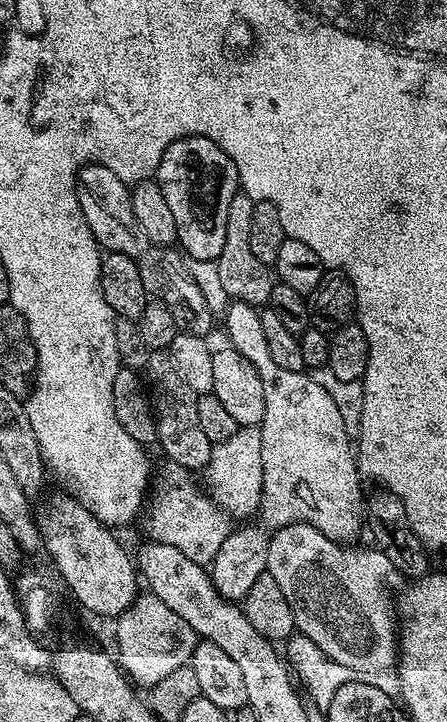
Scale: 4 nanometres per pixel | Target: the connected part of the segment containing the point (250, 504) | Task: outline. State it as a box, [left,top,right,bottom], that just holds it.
[206,427,262,518]

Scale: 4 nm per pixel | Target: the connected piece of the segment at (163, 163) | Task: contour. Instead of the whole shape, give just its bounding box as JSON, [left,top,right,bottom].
[154,136,240,261]

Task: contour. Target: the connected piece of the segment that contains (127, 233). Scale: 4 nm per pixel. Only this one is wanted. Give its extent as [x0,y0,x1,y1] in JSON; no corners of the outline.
[76,164,150,258]

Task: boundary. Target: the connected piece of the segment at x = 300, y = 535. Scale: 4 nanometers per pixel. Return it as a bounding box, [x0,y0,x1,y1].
[266,522,398,673]

